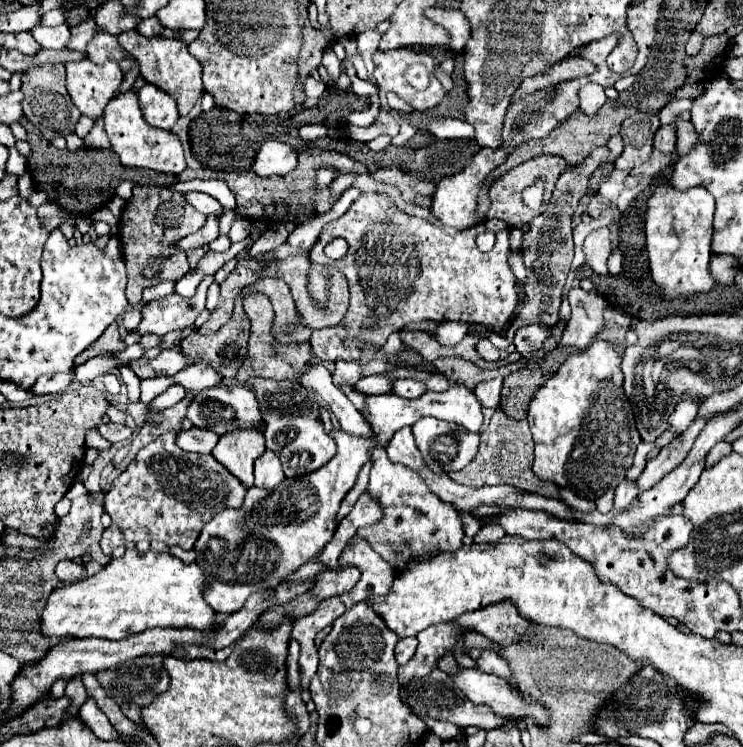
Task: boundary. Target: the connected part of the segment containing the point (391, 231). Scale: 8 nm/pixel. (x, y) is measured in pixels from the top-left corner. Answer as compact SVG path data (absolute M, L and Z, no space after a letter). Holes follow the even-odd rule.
M367 193L361 195L349 211L339 217L337 221L331 221L323 227L323 233L315 247L311 249L311 263L317 265L311 269L311 295L315 301L323 303L325 301L325 277L321 273L323 267L339 267L343 275L347 277L349 283L349 311L343 317L343 321L335 327L323 327L315 329L311 335L311 349L313 355L321 361L339 361L339 359L357 359L359 349L363 347L365 341L371 341L375 345L383 345L387 337L393 331L403 329L409 321L463 321L463 323L483 323L493 327L495 331L501 331L507 327L507 323L515 315L517 307L517 289L515 289L515 275L511 273L509 265L509 227L507 223L499 219L485 219L473 227L467 227L463 231L457 231L455 235L445 233L439 225L429 223L427 219L407 215L401 211L389 195L385 193ZM481 229L491 229L497 237L495 247L489 253L481 253L475 247L475 233ZM333 237L345 237L349 243L349 251L343 259L335 261L323 255L323 247L333 239Z

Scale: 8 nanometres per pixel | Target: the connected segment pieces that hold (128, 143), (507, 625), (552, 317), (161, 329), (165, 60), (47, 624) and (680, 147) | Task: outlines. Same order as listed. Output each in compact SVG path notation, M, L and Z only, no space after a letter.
M129 89L121 95L115 95L105 105L103 121L105 121L107 137L111 141L111 149L115 151L115 155L121 159L121 163L125 167L145 167L145 169L155 169L155 171L173 173L173 175L179 175L187 167L183 145L181 145L179 137L171 131L157 129L143 119L141 107L139 107L139 97L133 89Z
M499 603L499 607L485 607L483 611L467 613L455 619L453 625L469 627L471 631L489 637L493 643L503 645L515 641L517 635L523 635L529 623L515 615L515 607L511 607L511 603Z
M613 135L605 145L595 147L591 155L577 167L565 171L553 191L553 197L545 209L545 213L537 215L529 223L529 231L523 233L521 253L527 267L527 279L523 283L523 303L521 303L521 319L523 323L541 323L553 327L559 321L559 307L561 307L561 293L565 287L565 279L573 261L573 213L577 209L579 199L587 193L587 181L591 173L605 161L615 161L623 151L621 135Z
M207 276L201 281L198 290L193 297L181 297L179 293L171 293L167 297L149 301L143 305L143 321L137 327L141 335L145 333L157 333L165 335L169 331L183 329L187 325L193 325L197 315L206 307L207 291L214 276Z
M131 29L131 31L125 31L119 35L119 45L129 51L137 61L139 61L139 67L141 67L141 77L163 89L165 93L169 93L175 101L177 101L177 107L179 107L179 113L181 115L187 115L195 103L199 101L201 93L203 93L203 83L201 83L201 65L199 61L187 51L187 45L179 39L163 39L163 37L153 37L153 39L147 39L143 37L139 31Z
M127 549L121 559L109 561L97 575L55 589L49 595L49 601L41 613L41 633L57 637L71 635L71 637L103 637L111 641L121 641L153 627L175 627L175 629L191 627L199 631L211 631L215 627L215 613L201 595L203 585L205 577L203 571L197 567L197 563L185 565L175 555L171 553L159 555L153 549L149 549L145 555L137 553L137 549Z
M675 117L675 121L671 125L675 127L675 133L677 133L677 153L685 155L697 143L695 127L691 121L683 121L681 117Z

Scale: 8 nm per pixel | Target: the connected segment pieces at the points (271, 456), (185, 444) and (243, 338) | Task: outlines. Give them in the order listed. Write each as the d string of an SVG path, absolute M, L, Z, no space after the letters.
M265 451L255 459L255 487L273 489L285 479L279 457L273 451Z
M189 429L189 431L179 431L177 433L177 445L183 449L183 451L193 451L193 453L199 453L199 455L207 455L213 451L213 447L217 445L219 441L219 435L213 433L213 431L207 431L207 429Z
M237 305L237 309L233 311L231 321L229 321L227 325L223 325L217 333L213 333L213 335L195 333L195 335L191 335L191 337L187 337L187 339L181 341L181 349L183 349L195 363L197 363L197 361L209 361L221 375L225 375L225 379L223 379L223 383L221 383L221 385L225 385L225 381L235 379L237 369L241 367L241 363L243 363L245 357L247 357L247 339L249 339L249 335L251 335L251 321L249 321L249 317L245 315L245 311Z

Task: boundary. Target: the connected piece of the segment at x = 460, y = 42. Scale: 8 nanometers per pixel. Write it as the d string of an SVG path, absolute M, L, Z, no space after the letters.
M431 7L427 9L427 17L439 25L443 25L449 31L450 41L446 49L453 52L461 51L470 38L471 28L469 19L459 9L439 9Z

